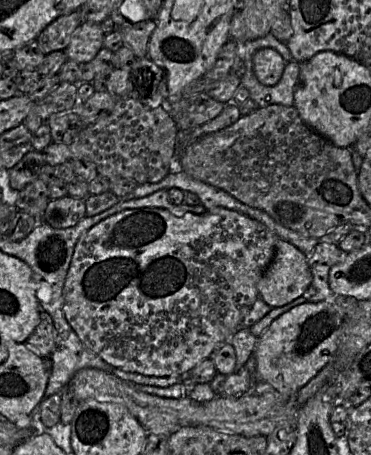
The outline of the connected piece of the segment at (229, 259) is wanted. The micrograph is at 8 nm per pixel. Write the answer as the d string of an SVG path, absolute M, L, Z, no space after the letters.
M135 208L109 216L92 226L79 238L64 283L63 311L66 320L81 342L113 369L145 376L184 376L212 356L217 347L228 343L241 328L244 317L258 299L257 283L272 261L279 238L262 223L239 212L212 208L204 214L185 213L176 216L163 208Z

